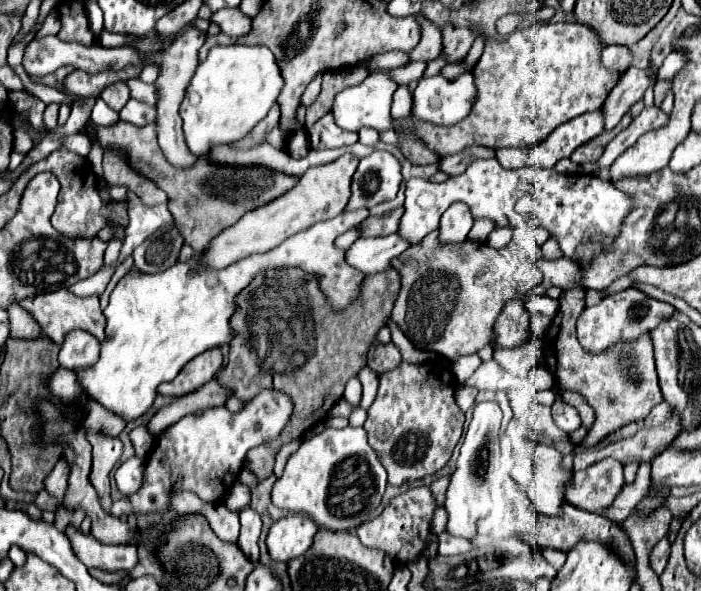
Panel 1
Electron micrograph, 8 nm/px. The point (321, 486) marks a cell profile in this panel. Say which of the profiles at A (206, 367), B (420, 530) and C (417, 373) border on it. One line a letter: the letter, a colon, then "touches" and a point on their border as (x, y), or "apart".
A: apart
B: touches (364, 520)
C: touches (376, 454)

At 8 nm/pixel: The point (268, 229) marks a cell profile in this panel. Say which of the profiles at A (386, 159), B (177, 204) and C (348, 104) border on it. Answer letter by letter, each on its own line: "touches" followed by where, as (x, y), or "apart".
A: touches (350, 185)
B: touches (249, 211)
C: apart

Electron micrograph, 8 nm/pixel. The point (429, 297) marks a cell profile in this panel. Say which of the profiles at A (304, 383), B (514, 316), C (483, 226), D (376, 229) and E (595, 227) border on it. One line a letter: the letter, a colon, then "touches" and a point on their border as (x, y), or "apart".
A: touches (398, 290)
B: touches (500, 312)
C: touches (476, 240)
D: apart
E: touches (424, 236)

